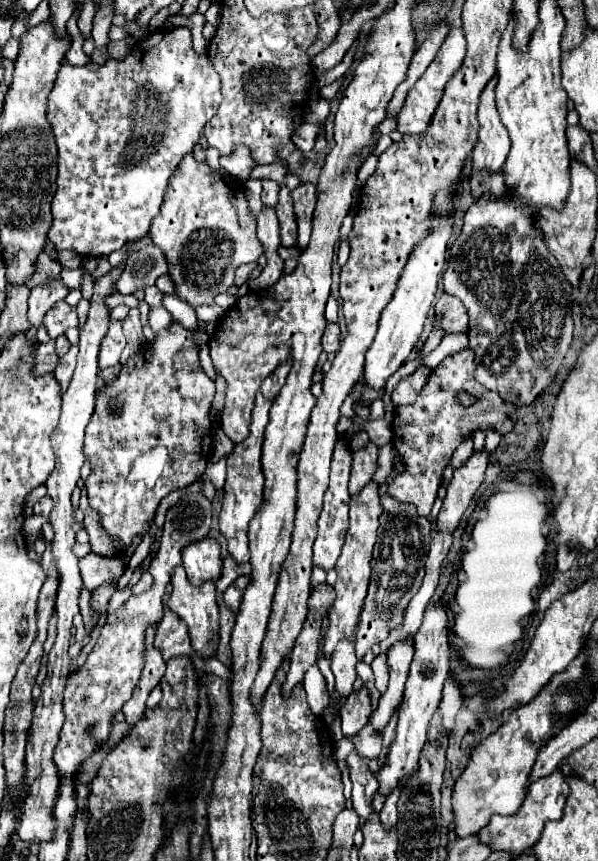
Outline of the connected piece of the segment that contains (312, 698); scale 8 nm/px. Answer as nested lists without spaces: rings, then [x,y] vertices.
[[[317,665],[307,669],[307,675],[303,679],[303,687],[305,687],[307,703],[309,703],[311,711],[315,715],[321,715],[323,709],[327,707],[327,703],[329,703],[329,691],[327,691],[327,685],[325,685],[325,677],[321,675]]]

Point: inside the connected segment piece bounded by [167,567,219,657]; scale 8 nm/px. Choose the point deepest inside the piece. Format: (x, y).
(201, 614)

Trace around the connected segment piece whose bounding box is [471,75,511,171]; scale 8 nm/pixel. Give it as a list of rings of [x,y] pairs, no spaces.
[[[495,75],[481,93],[477,119],[479,119],[479,141],[471,153],[471,167],[473,171],[481,169],[497,171],[501,169],[503,159],[507,159],[511,141],[495,107]]]

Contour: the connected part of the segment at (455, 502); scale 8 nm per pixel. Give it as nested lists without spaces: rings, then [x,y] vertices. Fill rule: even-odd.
[[[473,451],[473,455],[455,469],[455,475],[451,483],[447,485],[447,497],[443,499],[443,507],[437,517],[437,529],[439,531],[455,531],[463,513],[467,511],[475,491],[479,489],[483,481],[483,473],[489,461],[489,451]]]

